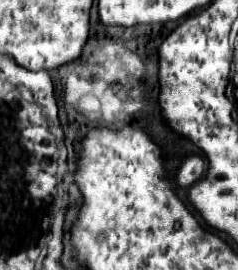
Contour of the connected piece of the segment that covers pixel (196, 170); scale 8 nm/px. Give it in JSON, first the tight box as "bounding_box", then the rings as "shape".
{"bounding_box":[175,155,203,187],"shape":[[[189,155],[185,161],[183,161],[183,165],[181,165],[181,169],[177,171],[177,177],[175,177],[175,181],[177,181],[177,185],[179,187],[191,187],[195,181],[199,181],[199,177],[203,175],[203,159],[201,157],[197,157],[197,155]]]}

